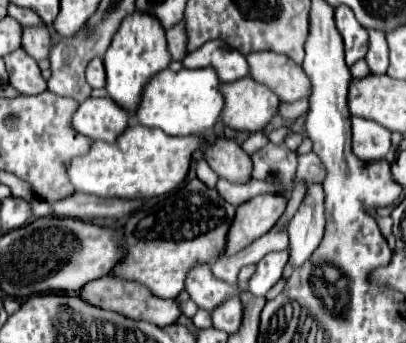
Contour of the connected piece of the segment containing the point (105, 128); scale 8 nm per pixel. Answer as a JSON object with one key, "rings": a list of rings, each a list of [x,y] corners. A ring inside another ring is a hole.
{"rings":[[[86,98],[72,116],[72,128],[92,140],[114,142],[128,126],[130,116],[112,98]]]}

